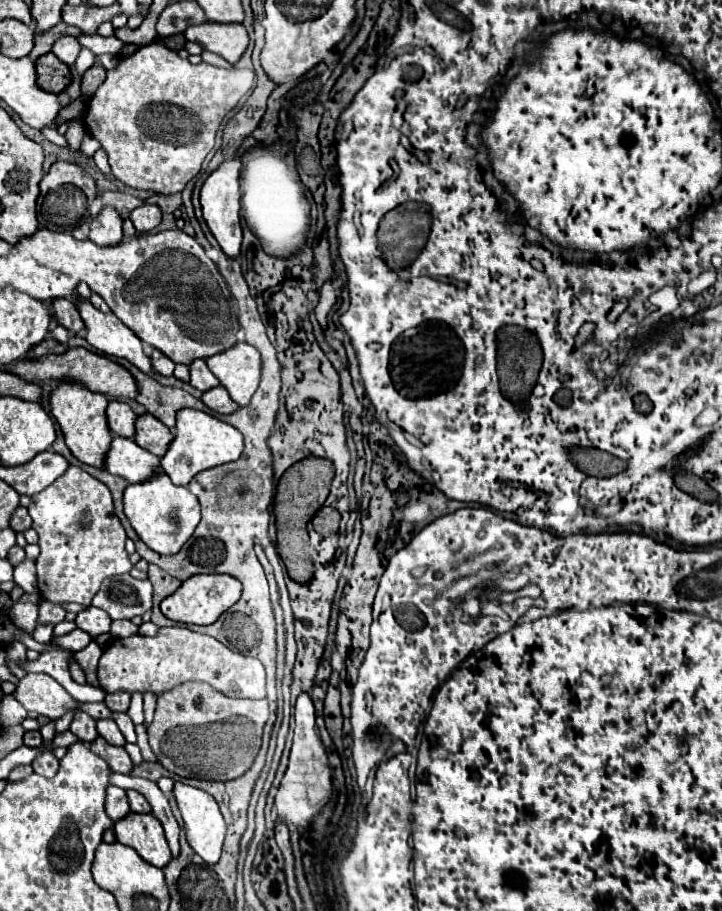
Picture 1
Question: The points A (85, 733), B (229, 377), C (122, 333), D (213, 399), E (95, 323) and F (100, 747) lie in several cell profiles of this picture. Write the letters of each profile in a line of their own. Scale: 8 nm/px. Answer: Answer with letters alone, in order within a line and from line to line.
A
B
C E
D
F

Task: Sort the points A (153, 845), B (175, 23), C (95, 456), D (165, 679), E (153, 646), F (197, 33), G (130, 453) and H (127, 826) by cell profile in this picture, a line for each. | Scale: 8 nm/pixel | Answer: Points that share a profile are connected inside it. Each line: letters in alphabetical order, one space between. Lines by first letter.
A H
B
C
D E
F
G

